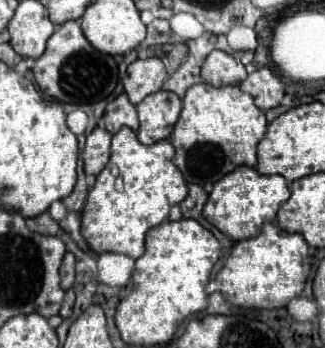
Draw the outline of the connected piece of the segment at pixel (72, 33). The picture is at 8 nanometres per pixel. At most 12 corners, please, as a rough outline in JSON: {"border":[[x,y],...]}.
{"border":[[62,23],[34,63],[42,93],[96,103],[118,81],[112,55]]}

